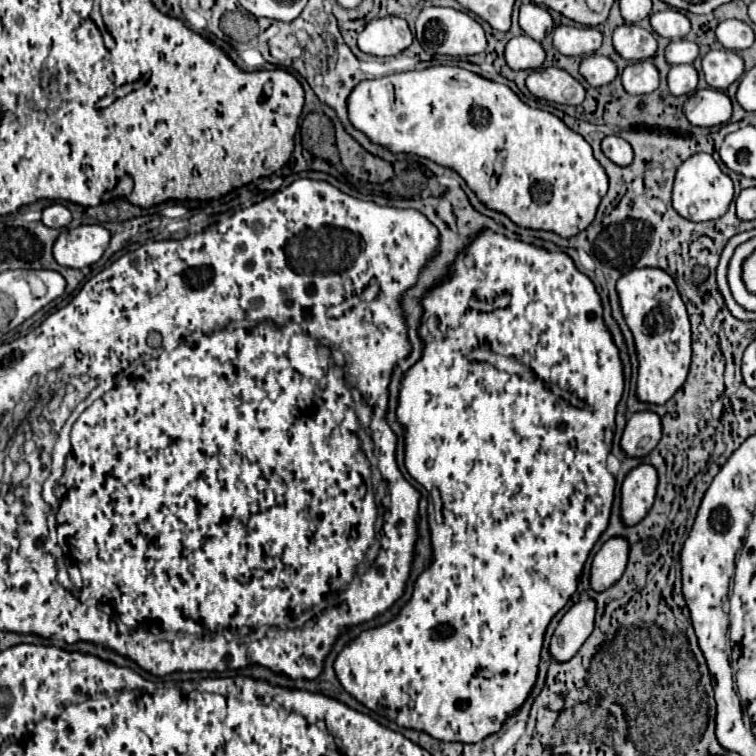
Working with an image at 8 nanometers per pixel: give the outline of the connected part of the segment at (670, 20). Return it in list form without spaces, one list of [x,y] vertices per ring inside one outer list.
[[[667,8],[663,12],[651,14],[651,26],[659,36],[669,40],[679,40],[687,36],[687,32],[691,30],[691,24],[685,18],[685,14],[681,14],[675,8]]]

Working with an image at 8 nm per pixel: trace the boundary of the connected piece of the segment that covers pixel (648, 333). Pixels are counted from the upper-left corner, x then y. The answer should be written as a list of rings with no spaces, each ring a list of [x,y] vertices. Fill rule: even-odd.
[[[659,268],[631,270],[617,280],[617,294],[623,318],[633,332],[639,360],[637,400],[665,404],[685,382],[691,364],[691,326],[685,304],[673,278]]]

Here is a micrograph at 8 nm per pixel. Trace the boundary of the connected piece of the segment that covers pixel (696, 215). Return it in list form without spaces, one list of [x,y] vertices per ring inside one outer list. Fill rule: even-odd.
[[[693,154],[675,172],[671,204],[673,208],[691,222],[707,222],[721,218],[733,200],[733,182],[721,172],[711,154]]]

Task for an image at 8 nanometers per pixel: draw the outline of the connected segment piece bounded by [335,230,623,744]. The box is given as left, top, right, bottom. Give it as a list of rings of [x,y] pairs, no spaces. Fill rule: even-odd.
[[[483,230],[473,240],[473,244],[455,258],[451,280],[431,290],[423,300],[423,308],[425,308],[425,316],[423,316],[423,326],[419,328],[419,336],[425,340],[425,350],[423,350],[423,358],[413,368],[409,368],[409,372],[403,378],[399,406],[397,406],[397,420],[405,426],[405,466],[409,474],[427,490],[431,490],[433,486],[441,490],[445,518],[441,528],[431,530],[435,560],[417,578],[413,598],[395,616],[395,620],[375,630],[365,630],[355,638],[355,642],[349,642],[335,660],[335,672],[339,676],[341,686],[355,700],[359,700],[363,706],[367,706],[373,712],[385,714],[397,726],[423,730],[437,740],[473,744],[487,738],[489,734],[495,734],[501,728],[501,724],[529,696],[537,680],[537,664],[543,646],[543,634],[551,618],[567,604],[571,594],[577,590],[577,580],[583,572],[583,564],[591,548],[595,546],[595,542],[599,540],[599,536],[605,532],[609,524],[611,504],[615,496],[615,478],[605,468],[605,460],[609,454],[609,444],[605,442],[605,430],[613,428],[615,408],[623,394],[623,366],[621,366],[619,350],[615,348],[611,334],[603,322],[603,308],[601,308],[599,294],[593,282],[575,268],[573,260],[565,252],[549,252],[539,246],[531,246],[519,240],[509,240],[501,234],[493,234],[491,230]],[[501,294],[509,294],[509,306],[503,310],[495,310],[495,312],[467,310],[467,302],[471,298],[491,302]],[[433,316],[439,318],[439,324],[445,332],[441,342],[433,342],[433,336],[425,326],[425,322]],[[485,340],[493,346],[495,352],[505,356],[517,356],[521,362],[531,366],[531,370],[535,372],[535,380],[529,382],[523,380],[521,376],[499,372],[487,362],[469,362],[465,358],[465,352],[469,352],[471,348],[475,348]],[[441,626],[445,626],[447,630],[445,634],[435,638],[437,628]]]

